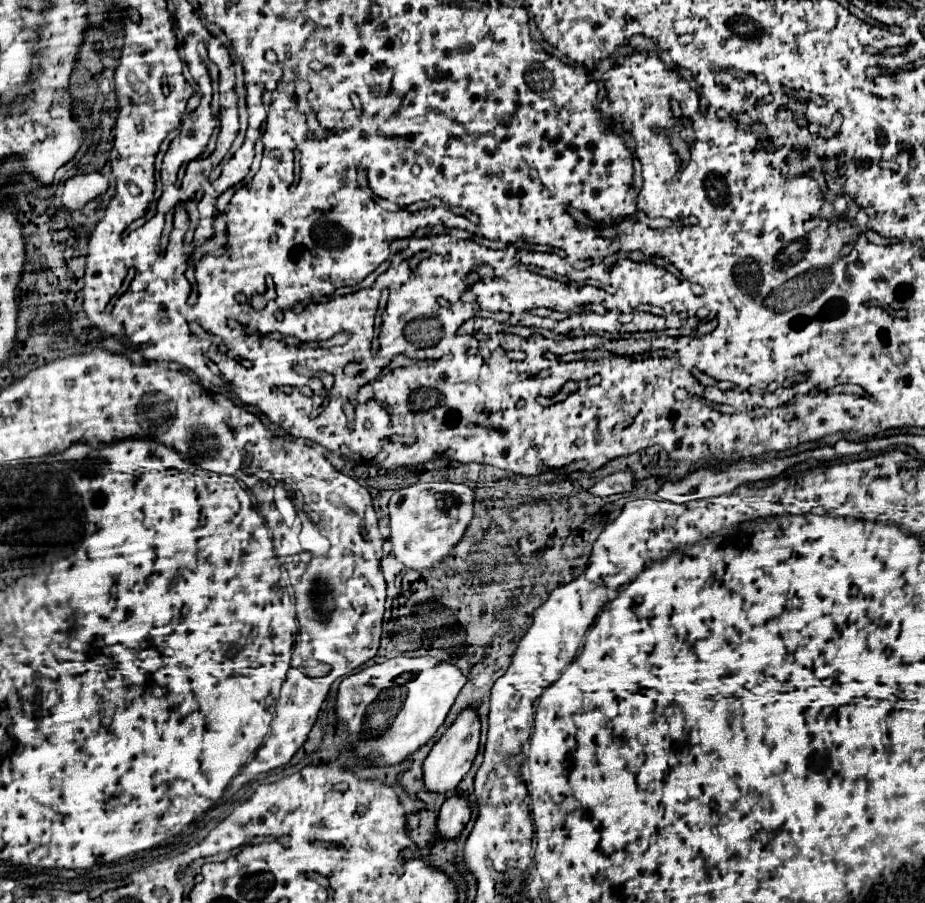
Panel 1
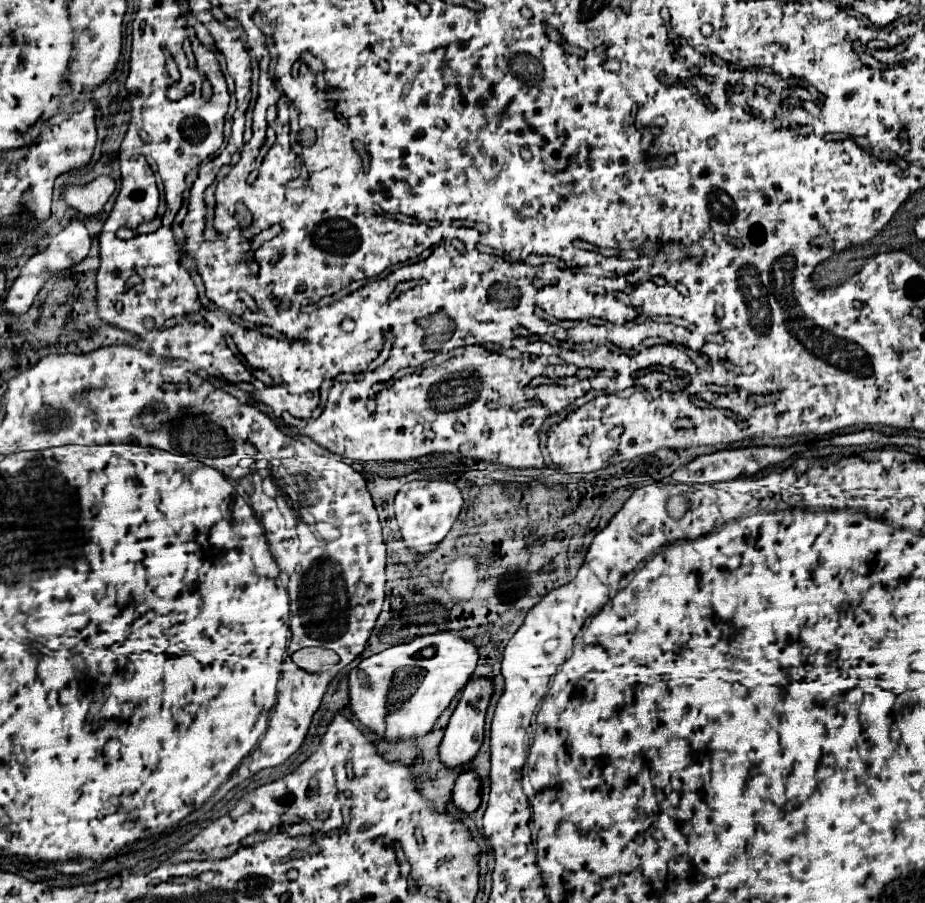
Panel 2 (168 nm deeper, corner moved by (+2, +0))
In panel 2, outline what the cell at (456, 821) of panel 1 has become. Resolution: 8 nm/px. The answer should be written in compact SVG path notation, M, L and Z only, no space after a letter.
M461 772L455 788L453 788L453 802L457 804L459 810L471 814L479 808L481 804L481 778L475 772Z

